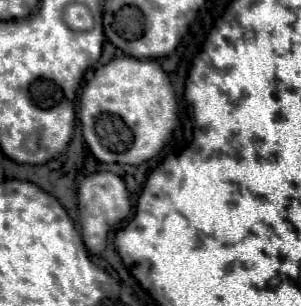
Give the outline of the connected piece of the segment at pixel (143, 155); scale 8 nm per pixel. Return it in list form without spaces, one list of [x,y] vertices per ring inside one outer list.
[[[128,55],[114,57],[108,65],[100,67],[92,81],[86,83],[86,99],[84,89],[80,95],[80,123],[82,135],[92,151],[92,155],[100,163],[126,163],[126,165],[140,165],[162,151],[162,147],[172,137],[172,131],[178,123],[176,117],[176,97],[168,75],[162,71],[158,61],[154,59],[134,59]]]

